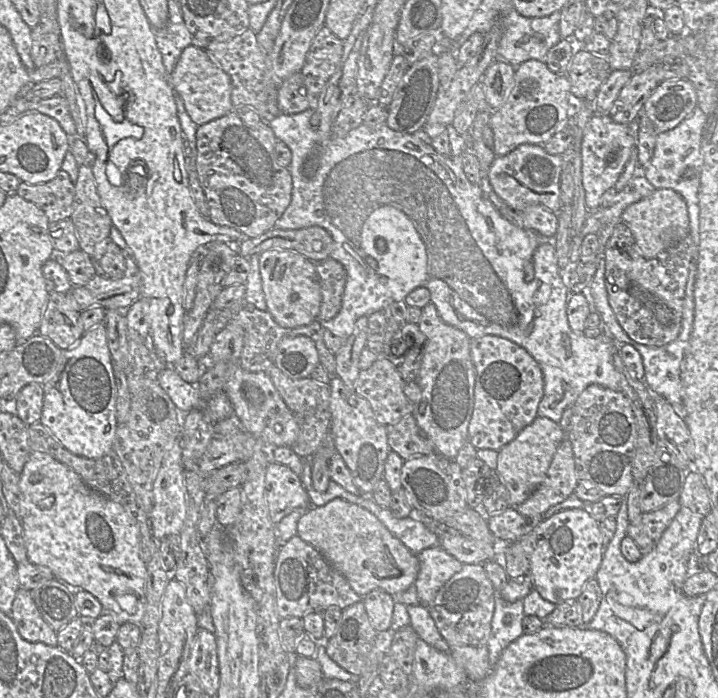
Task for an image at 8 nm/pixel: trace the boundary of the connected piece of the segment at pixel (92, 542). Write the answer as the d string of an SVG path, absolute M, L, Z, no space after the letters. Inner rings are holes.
M42 452L31 453L22 472L19 474L19 489L22 494L22 518L20 521L23 528L24 543L29 561L33 564L49 568L53 572L55 579L62 583L79 587L91 593L101 603L103 612L111 615L118 624L131 622L139 626L146 608L147 569L140 556L139 526L130 510L92 490L74 470Z

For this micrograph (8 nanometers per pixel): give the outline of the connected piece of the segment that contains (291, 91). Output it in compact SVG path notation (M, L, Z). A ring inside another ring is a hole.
M301 73L282 82L278 90L277 104L281 113L285 115L298 114L311 109Z

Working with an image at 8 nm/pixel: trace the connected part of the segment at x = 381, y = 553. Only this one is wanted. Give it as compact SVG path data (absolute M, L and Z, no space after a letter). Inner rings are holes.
M341 498L332 499L323 506L310 506L306 509L298 520L297 535L317 549L361 597L373 590L382 590L391 596L403 592L414 585L419 572L417 555L402 544L373 513Z

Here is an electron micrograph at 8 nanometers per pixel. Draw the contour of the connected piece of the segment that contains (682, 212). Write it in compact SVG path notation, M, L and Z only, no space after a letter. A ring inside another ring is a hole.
M668 188L655 189L651 195L628 206L622 213L622 221L629 227L639 252L648 258L657 256L666 247L683 240L690 230L685 200Z

